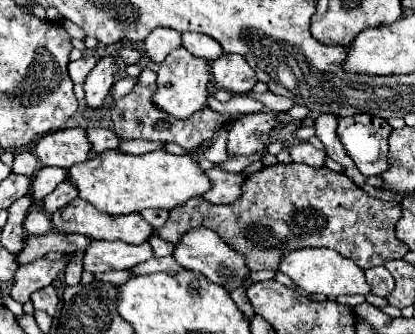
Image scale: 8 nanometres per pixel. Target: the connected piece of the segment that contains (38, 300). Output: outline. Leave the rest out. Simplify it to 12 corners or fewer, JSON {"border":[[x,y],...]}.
{"border":[[52,285],[30,295],[34,309],[56,313],[58,295]]}

